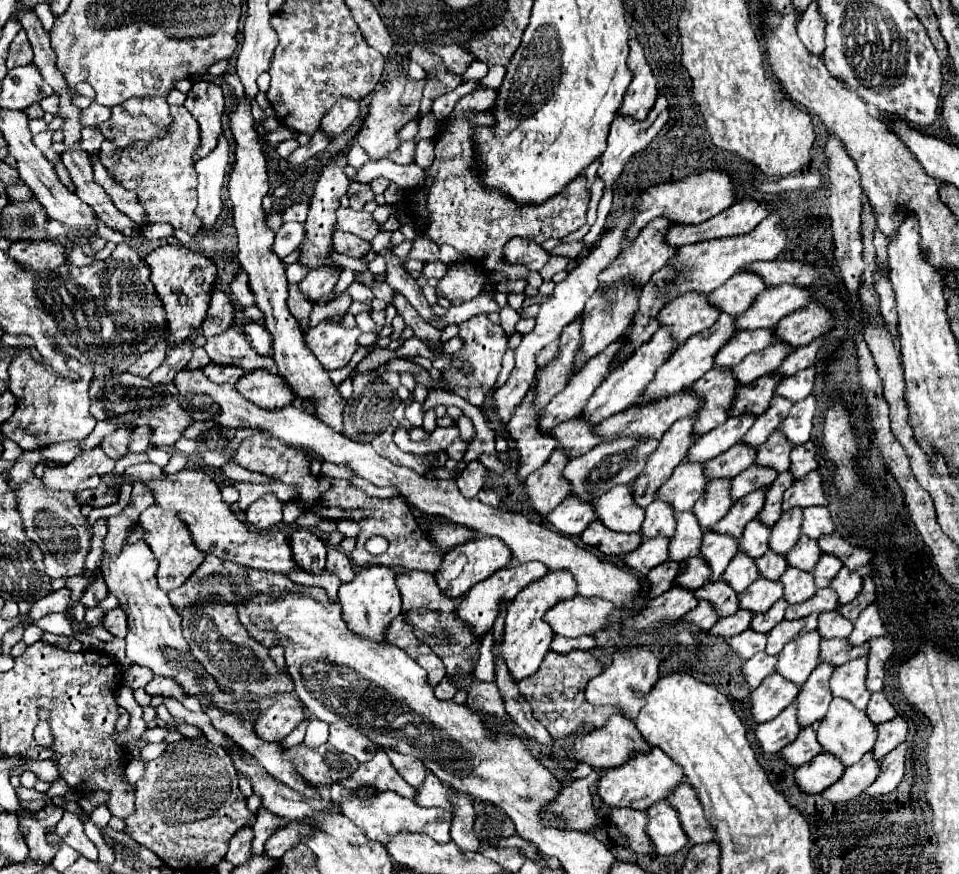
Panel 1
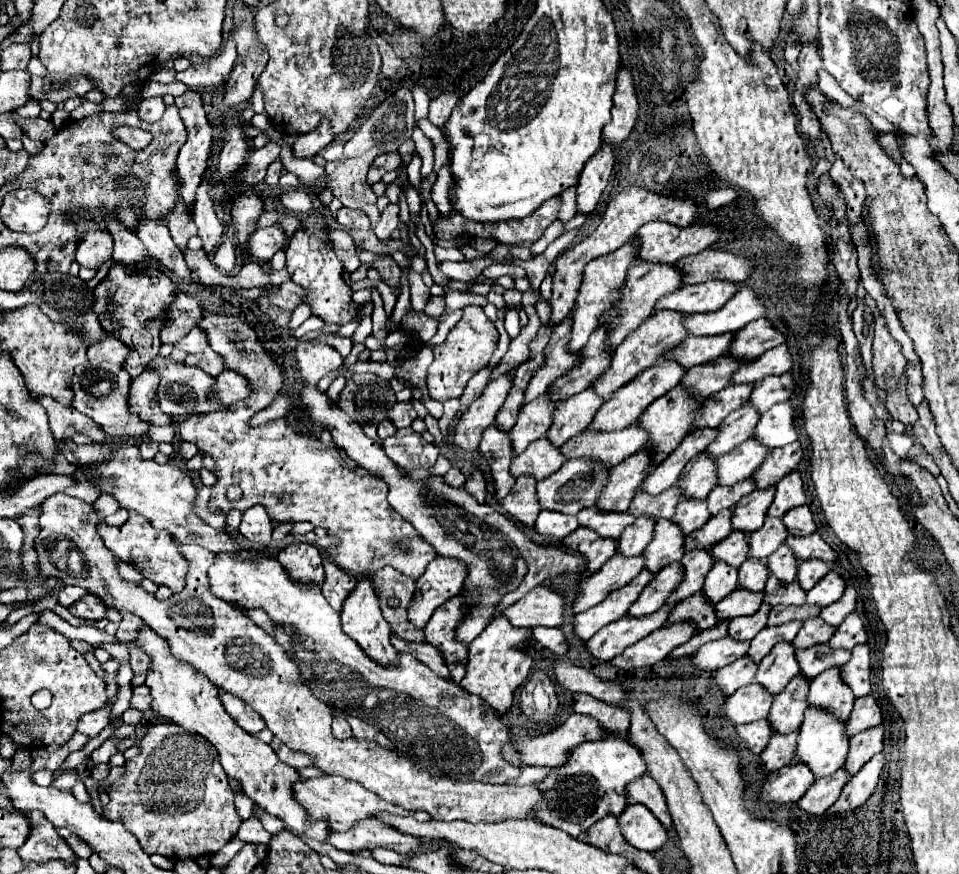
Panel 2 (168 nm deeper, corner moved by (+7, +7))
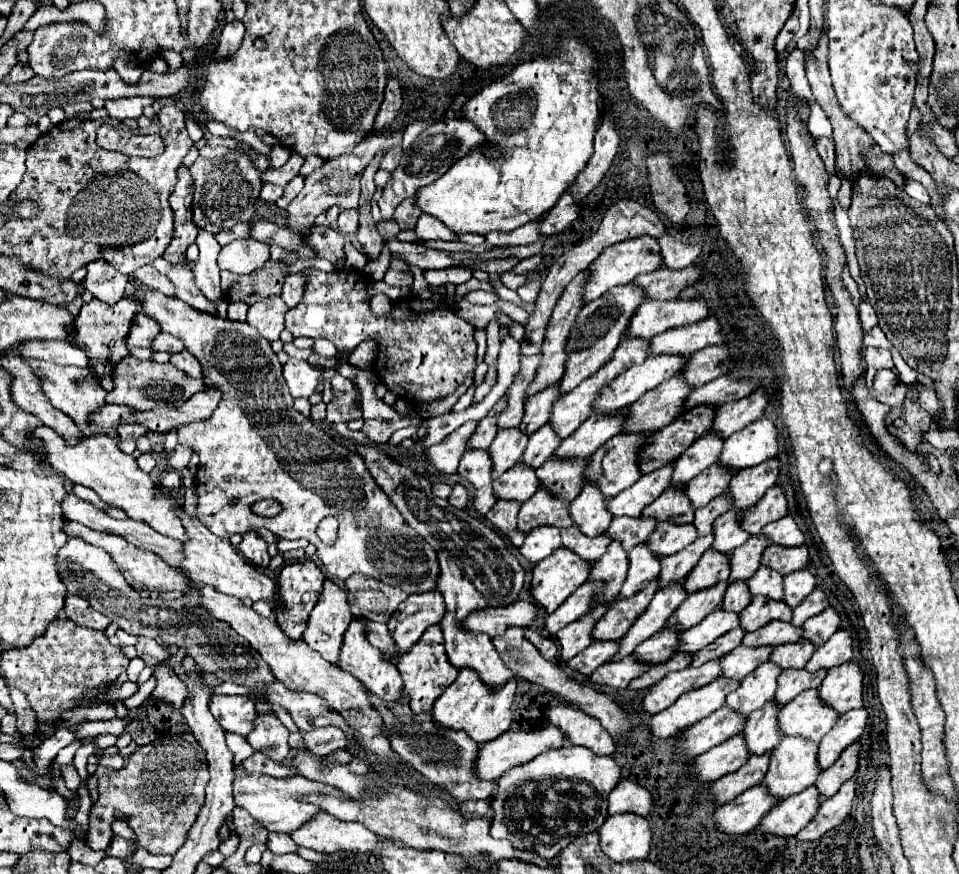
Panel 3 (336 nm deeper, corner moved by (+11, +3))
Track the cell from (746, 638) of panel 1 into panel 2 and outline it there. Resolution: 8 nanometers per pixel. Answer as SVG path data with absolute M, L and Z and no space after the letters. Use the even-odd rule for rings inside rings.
M731 636L707 642L693 656L693 664L701 670L719 670L749 650L749 640L735 640Z

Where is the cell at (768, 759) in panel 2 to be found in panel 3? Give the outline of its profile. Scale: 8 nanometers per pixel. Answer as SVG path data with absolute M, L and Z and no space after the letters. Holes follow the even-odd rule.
M769 754L765 756L749 756L749 760L735 772L725 774L717 782L711 784L709 792L715 796L715 802L721 806L745 790L757 786L761 782L761 776L765 776L765 768L769 766Z

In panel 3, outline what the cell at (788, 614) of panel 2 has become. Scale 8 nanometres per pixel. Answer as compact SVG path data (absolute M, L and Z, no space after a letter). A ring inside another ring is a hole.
M777 622L777 624L767 624L761 628L761 632L745 634L741 644L757 648L757 646L781 646L781 644L791 644L801 638L801 628L793 628L789 622Z

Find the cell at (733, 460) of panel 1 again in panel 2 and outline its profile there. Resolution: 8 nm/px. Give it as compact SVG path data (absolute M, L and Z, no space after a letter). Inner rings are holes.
M707 452L689 460L687 470L681 472L679 482L685 498L701 498L705 500L709 492L717 486L717 460Z

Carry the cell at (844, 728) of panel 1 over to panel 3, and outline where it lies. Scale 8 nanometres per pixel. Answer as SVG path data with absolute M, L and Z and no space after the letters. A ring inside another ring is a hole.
M783 738L771 750L769 768L761 784L773 798L785 800L813 786L819 774L817 744L809 744L809 740Z

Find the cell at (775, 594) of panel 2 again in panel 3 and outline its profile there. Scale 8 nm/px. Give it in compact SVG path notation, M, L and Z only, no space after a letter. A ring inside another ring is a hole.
M755 596L751 604L739 614L741 628L745 632L755 632L773 620L791 620L791 608L781 604L781 600L765 600L765 596Z

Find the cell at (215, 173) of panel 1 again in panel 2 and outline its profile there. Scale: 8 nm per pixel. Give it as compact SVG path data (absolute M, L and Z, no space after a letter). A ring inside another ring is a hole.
M203 176L197 188L197 198L193 204L193 220L197 224L197 236L203 240L203 250L213 252L223 238L223 224L215 214L213 200L209 198L209 180Z

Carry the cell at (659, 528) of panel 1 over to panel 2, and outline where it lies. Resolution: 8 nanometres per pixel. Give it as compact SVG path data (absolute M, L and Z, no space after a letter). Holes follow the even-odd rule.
M639 516L631 526L625 528L625 532L619 538L619 546L617 550L625 556L635 556L641 554L647 544L653 540L655 536L655 520L651 520L649 516Z

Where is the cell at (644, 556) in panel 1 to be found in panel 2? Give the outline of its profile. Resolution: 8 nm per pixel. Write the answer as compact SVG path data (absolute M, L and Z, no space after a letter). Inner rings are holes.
M615 554L613 558L609 558L603 568L599 572L595 572L589 580L585 580L581 584L581 592L573 604L573 612L579 614L595 604L599 604L609 592L629 584L641 570L645 564L645 556L623 556L623 554Z

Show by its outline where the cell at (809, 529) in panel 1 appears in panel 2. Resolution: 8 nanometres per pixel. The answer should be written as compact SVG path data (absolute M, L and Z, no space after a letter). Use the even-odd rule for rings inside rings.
M797 506L791 508L785 518L783 518L787 530L791 536L809 536L817 530L815 520L813 520L813 512L809 510L809 506Z

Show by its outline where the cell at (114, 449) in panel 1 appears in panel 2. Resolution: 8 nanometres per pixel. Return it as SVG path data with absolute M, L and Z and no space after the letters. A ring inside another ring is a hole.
M40 396L39 400L49 416L55 440L72 437L75 432L87 435L98 443L105 440L105 432L91 418L79 414L75 408L65 408L49 396Z

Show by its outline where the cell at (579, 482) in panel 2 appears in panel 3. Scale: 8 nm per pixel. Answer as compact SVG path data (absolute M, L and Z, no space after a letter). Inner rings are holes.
M539 488L517 514L517 528L527 534L539 526L555 526L555 528L569 528L573 522L569 520L567 512L569 504L557 504L557 500L549 500L545 488Z

